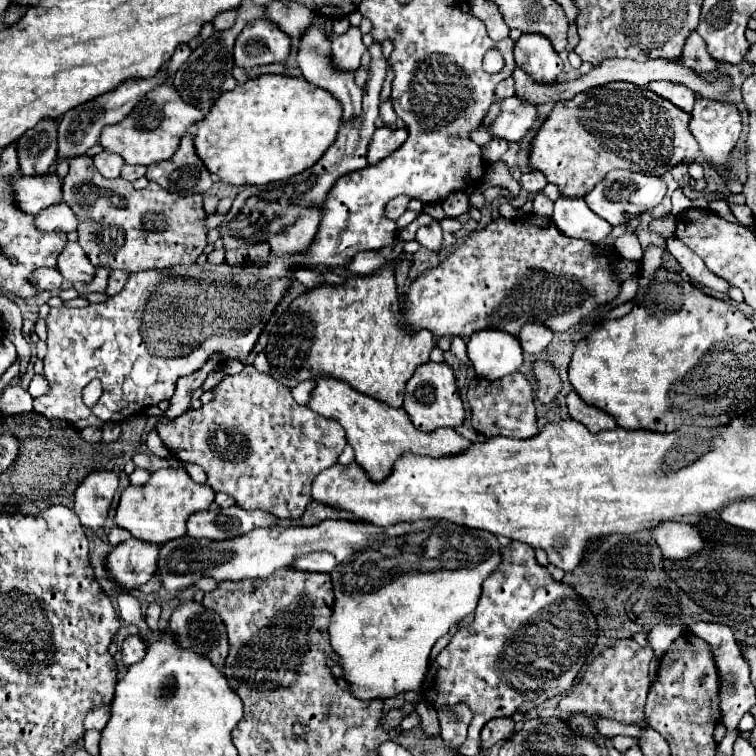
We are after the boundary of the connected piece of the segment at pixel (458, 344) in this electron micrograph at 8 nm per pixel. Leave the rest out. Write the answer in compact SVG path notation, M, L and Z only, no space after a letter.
M454 337L452 339L452 349L450 349L458 359L462 359L462 363L470 369L472 365L470 365L470 359L466 357L466 341L464 339L458 339L458 337Z

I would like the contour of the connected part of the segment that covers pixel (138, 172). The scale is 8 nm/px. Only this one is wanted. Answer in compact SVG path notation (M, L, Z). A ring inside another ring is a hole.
M124 165L120 177L128 179L128 181L136 181L136 179L144 177L144 173L146 173L146 167L142 167L142 165Z

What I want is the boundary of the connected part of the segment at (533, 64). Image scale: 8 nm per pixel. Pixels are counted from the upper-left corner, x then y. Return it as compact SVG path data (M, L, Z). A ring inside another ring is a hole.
M522 35L514 43L514 59L536 83L554 83L564 67L544 35Z

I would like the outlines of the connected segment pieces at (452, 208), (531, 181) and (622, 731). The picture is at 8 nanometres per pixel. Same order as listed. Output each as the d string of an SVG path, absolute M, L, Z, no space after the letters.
M456 191L456 195L450 195L450 199L442 201L442 209L446 217L460 217L462 213L468 211L468 197L462 191Z
M530 171L530 173L524 173L524 175L522 175L520 185L522 185L522 189L526 189L528 193L538 193L538 191L546 185L546 177L544 177L540 171Z
M596 719L596 729L600 729L600 735L606 739L614 735L630 735L630 737L640 735L640 729L636 725L620 725L618 721L610 719Z

